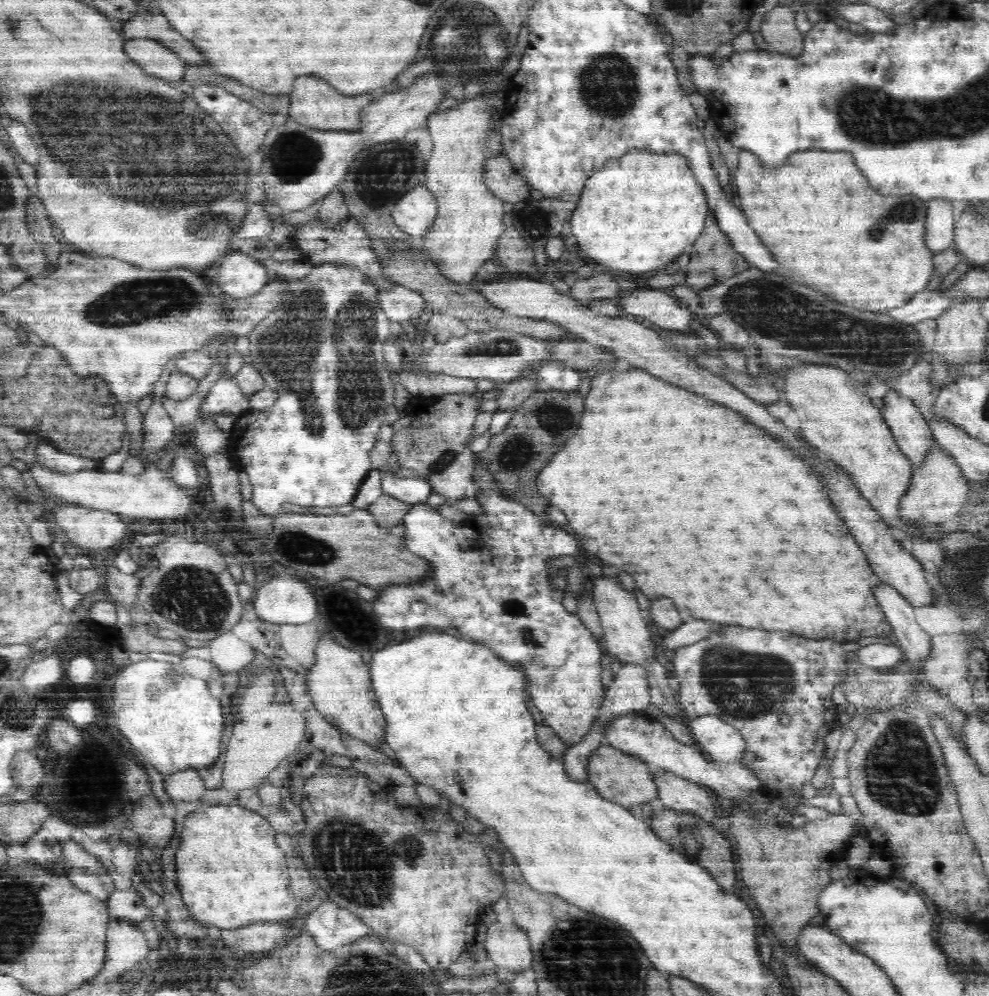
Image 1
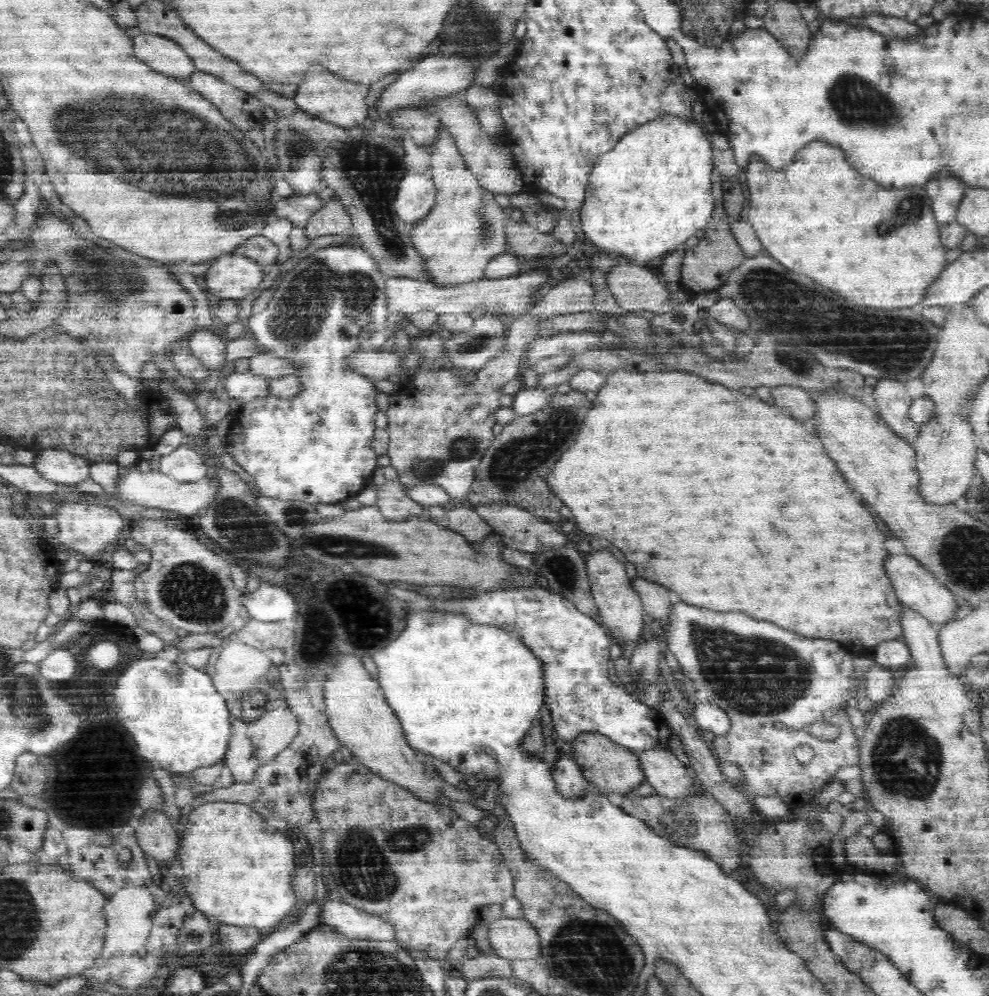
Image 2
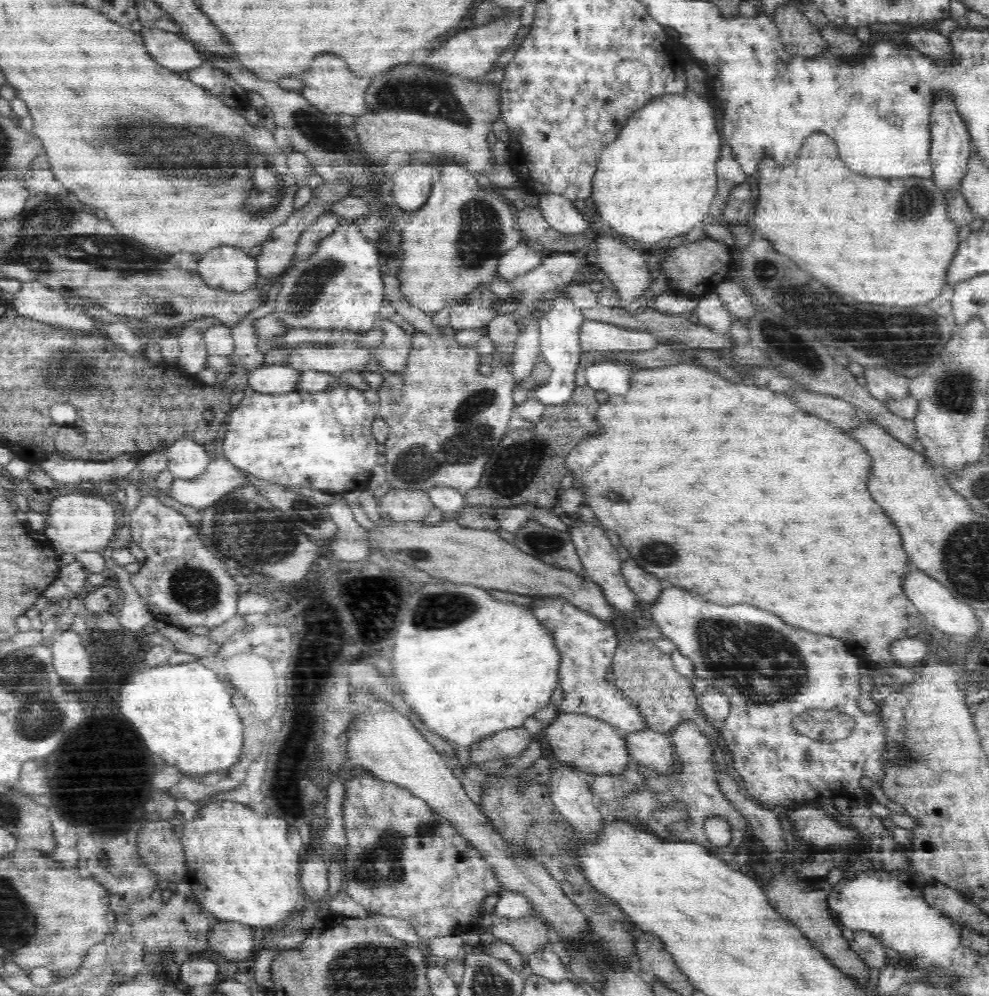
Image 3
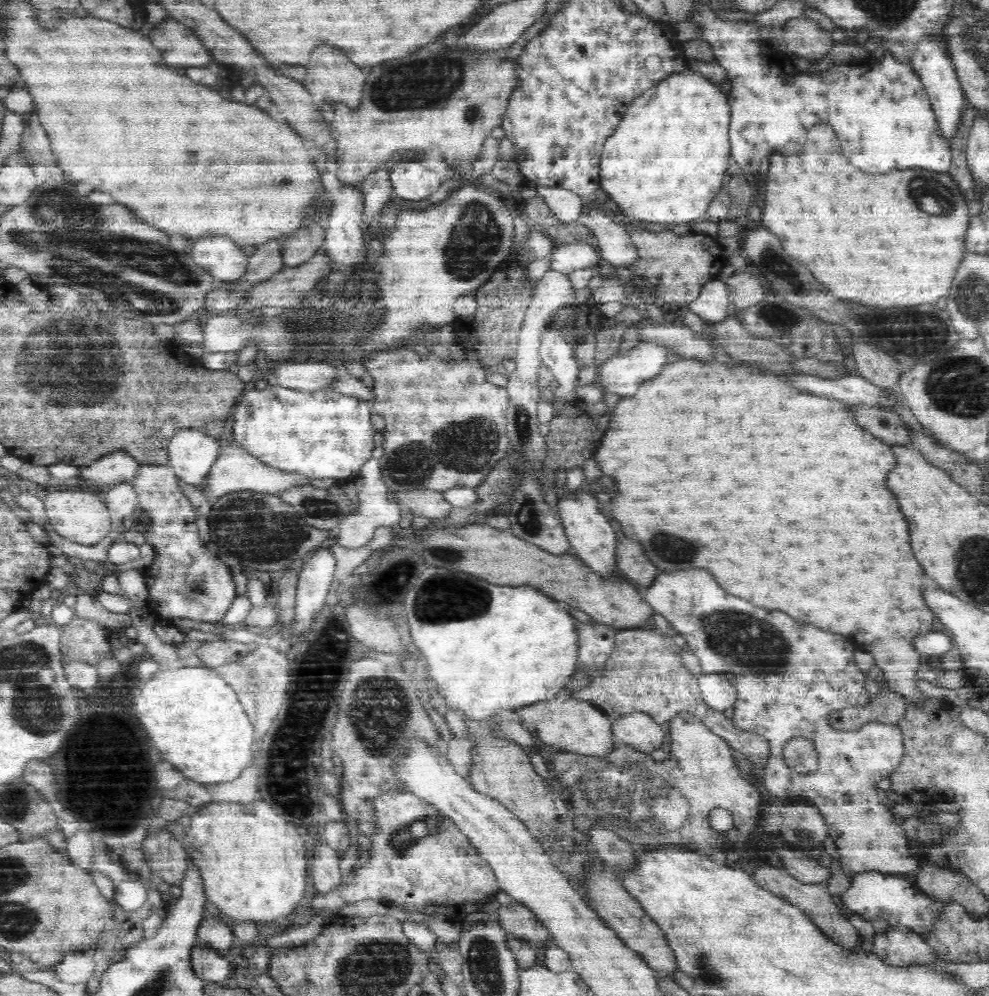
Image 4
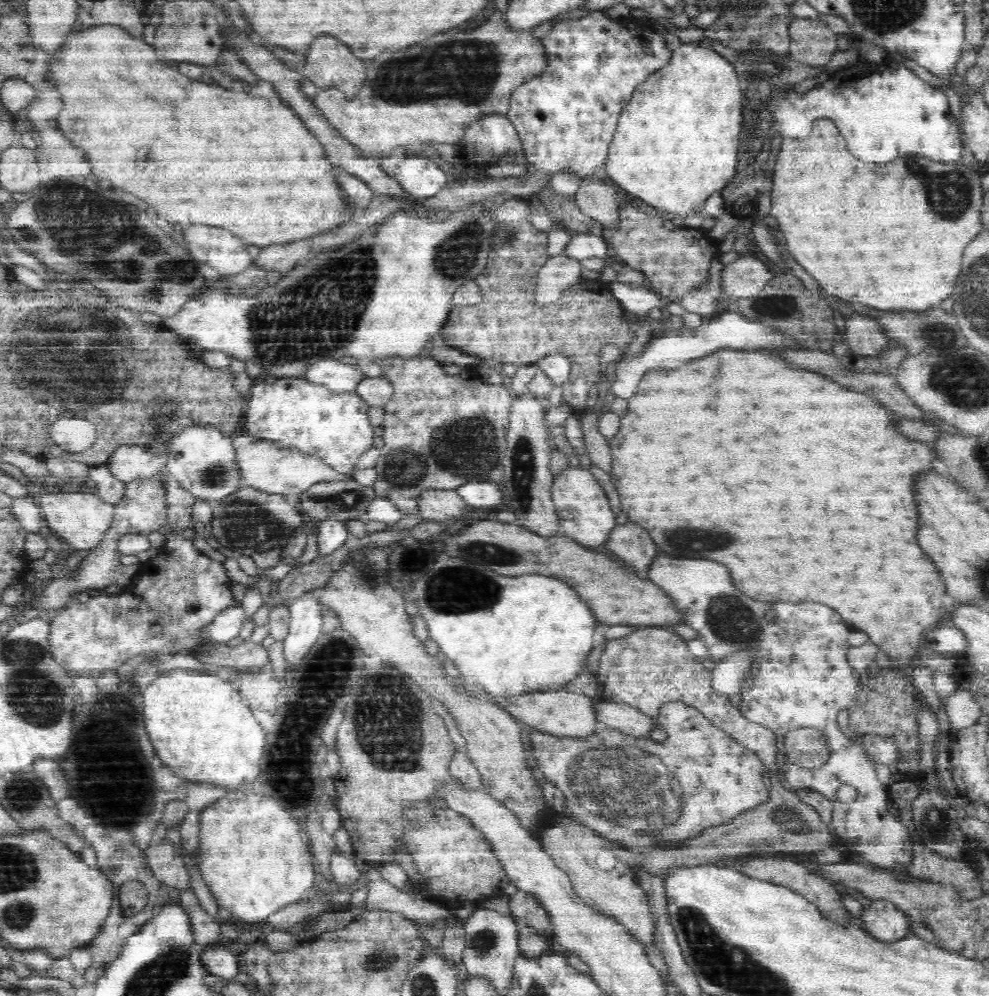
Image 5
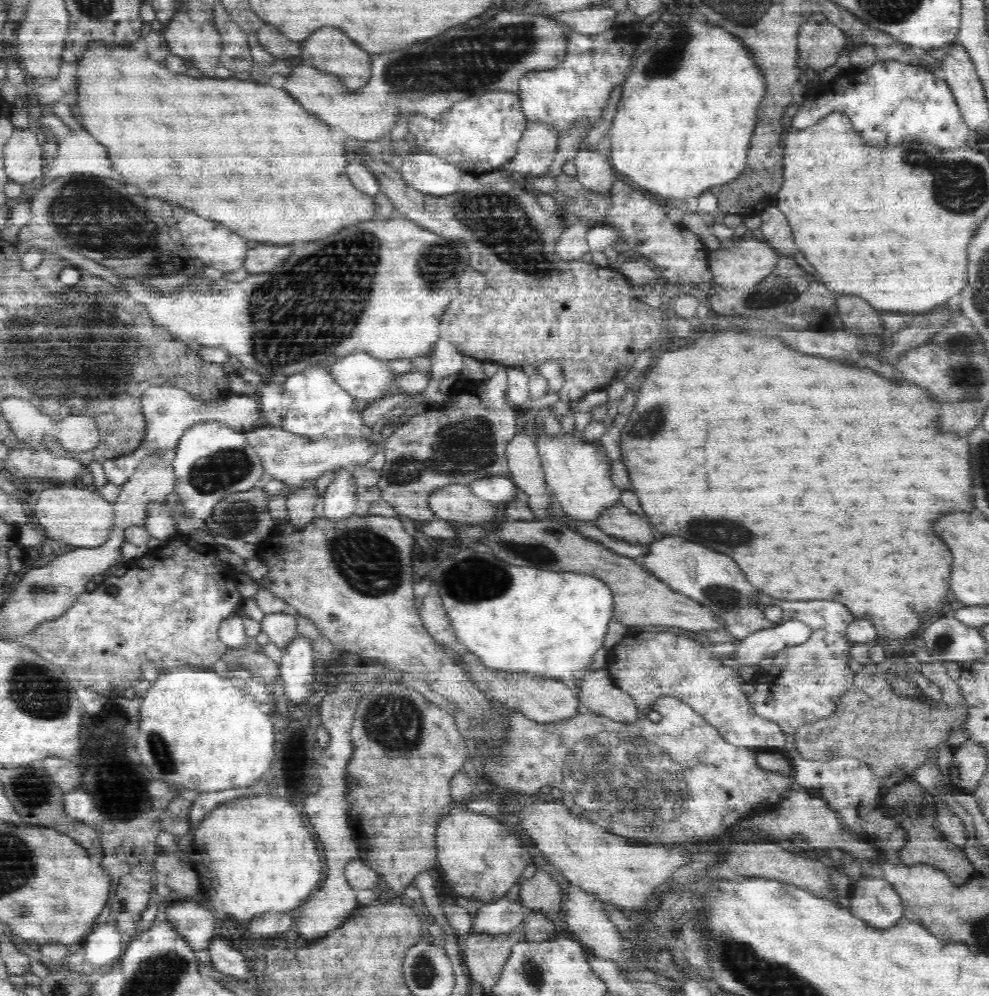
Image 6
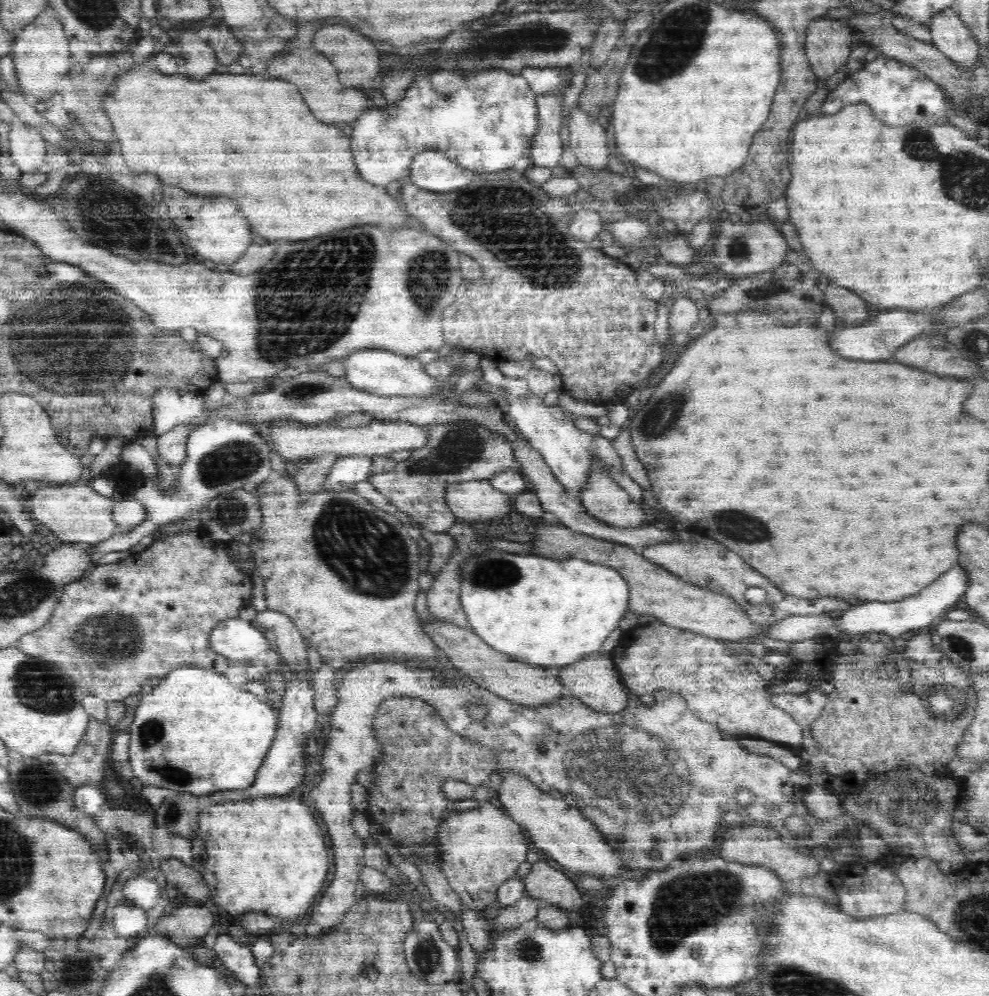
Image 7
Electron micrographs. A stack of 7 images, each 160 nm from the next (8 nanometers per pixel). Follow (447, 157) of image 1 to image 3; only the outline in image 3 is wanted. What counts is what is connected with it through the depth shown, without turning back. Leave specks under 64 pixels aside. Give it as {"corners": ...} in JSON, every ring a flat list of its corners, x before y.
{"corners":[[437,160,441,176,434,182,428,200,422,208,410,214,408,225,400,228,402,233,401,259,402,270,400,291,414,308,424,312,436,313,444,306,454,306,464,300,476,288,488,288,496,276,496,264,502,254,512,250,522,242,522,234,516,230,516,211,501,194,484,189,474,178,474,174,454,161]]}

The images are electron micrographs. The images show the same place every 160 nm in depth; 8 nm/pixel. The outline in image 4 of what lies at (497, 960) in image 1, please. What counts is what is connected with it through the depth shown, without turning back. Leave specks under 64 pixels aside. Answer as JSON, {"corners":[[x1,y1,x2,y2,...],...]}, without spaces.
{"corners":[[518,901,512,903,510,907,500,907,496,920,502,925,502,929,506,929,506,933,518,939,536,946,551,942,551,934,538,921,534,912]]}

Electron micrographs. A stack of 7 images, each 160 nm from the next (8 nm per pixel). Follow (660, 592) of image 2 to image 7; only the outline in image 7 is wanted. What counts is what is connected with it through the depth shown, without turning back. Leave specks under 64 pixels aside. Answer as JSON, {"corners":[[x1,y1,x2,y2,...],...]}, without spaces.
{"corners":[[590,456,592,459,592,466,587,472,586,484,583,490,580,491,580,498,582,505,588,511,591,517,597,518,603,523,618,528,638,528,647,524,646,514,631,497,626,493,625,488,621,484,617,484,609,474,609,468,602,463,599,456]]}

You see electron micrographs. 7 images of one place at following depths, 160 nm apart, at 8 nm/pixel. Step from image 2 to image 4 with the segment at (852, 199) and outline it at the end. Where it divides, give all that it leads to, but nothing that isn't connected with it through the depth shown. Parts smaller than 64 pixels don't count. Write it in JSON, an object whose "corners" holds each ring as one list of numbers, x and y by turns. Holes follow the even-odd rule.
{"corners":[[818,123,809,130,805,137,808,142,805,140,801,144,804,152,800,156,778,152,769,157,766,200,760,226,776,234,792,258,808,266,820,284,844,300,890,308,930,304,950,294,953,276,965,257,965,238,971,217,968,215,968,202,947,171,910,167,892,170,888,174,866,174,846,162,844,154,840,152,841,143,829,124],[828,190,830,194,822,196],[918,268,920,274,898,274,902,270,918,272]]}

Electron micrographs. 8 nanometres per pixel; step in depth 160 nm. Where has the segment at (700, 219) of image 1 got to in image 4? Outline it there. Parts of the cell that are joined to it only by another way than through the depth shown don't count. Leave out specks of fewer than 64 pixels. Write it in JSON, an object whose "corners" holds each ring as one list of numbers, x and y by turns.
{"corners":[[678,72,635,98,625,110,614,134,605,142,599,185,634,222,672,227,693,224,704,215,726,182,731,158,730,106,724,94,698,72]]}

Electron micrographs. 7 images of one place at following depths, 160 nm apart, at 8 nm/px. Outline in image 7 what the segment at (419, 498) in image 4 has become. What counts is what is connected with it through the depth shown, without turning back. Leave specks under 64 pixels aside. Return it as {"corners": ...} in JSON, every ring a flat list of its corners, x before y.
{"corners":[[489,479,446,486,446,505,456,518,498,518,512,512,514,496,490,485]]}

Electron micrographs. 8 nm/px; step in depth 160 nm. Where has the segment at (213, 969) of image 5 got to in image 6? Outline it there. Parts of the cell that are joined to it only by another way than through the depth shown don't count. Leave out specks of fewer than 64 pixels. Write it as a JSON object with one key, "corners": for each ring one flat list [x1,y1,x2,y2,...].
{"corners":[[218,938,210,942,208,950,211,956,210,963,216,971,232,975,238,980,249,979,247,958,241,948,236,948,230,941]]}

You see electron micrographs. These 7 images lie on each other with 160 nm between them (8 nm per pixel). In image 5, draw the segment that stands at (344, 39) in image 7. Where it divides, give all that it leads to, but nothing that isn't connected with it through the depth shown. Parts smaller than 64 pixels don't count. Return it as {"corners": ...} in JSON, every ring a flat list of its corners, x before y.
{"corners":[[320,36,310,46,302,75,315,86,338,86,352,98,362,90,362,82,366,82,366,62,358,60,338,38]]}

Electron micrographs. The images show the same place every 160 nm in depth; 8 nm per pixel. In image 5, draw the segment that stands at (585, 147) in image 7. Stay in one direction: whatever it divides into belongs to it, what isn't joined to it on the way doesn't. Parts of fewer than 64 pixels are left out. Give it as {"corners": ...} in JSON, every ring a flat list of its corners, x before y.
{"corners":[[594,175,582,178,574,199,578,208,592,220,595,220,603,229,618,228,619,200,618,188,610,186]]}

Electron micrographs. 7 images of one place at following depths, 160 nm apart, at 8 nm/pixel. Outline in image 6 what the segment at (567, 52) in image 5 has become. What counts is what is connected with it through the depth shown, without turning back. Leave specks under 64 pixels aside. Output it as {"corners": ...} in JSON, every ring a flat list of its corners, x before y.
{"corners":[[617,28,590,36,571,30,570,54,564,62,552,69,530,71,520,80,518,92,527,122,545,122,558,132,580,122,598,124,614,88,626,83,636,46,627,32]]}

